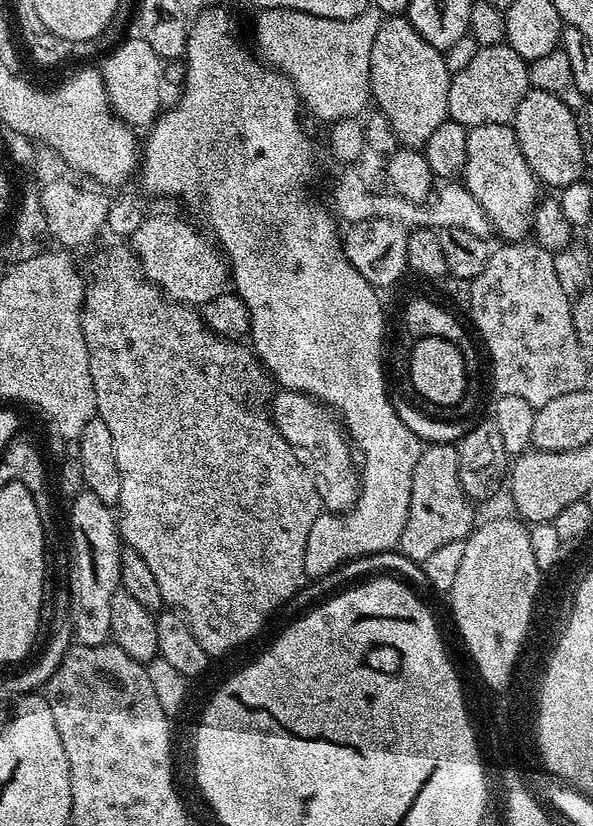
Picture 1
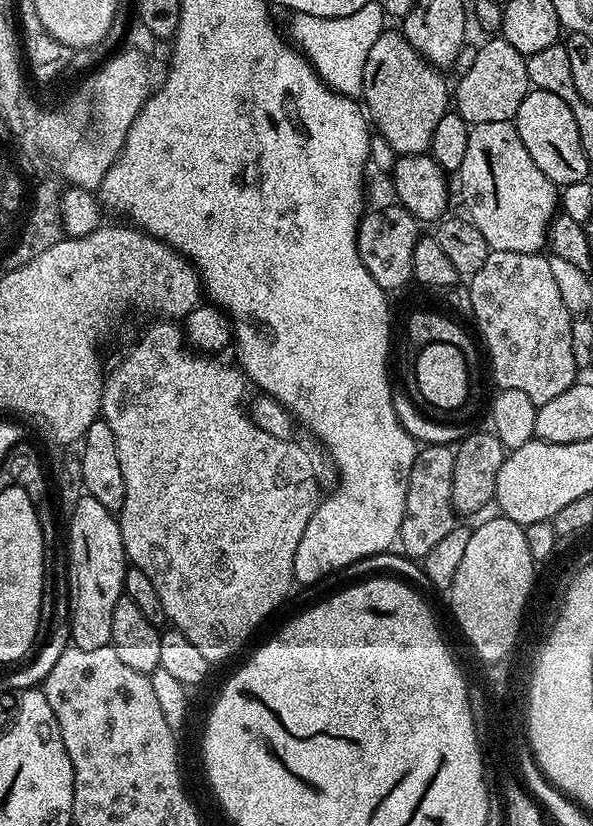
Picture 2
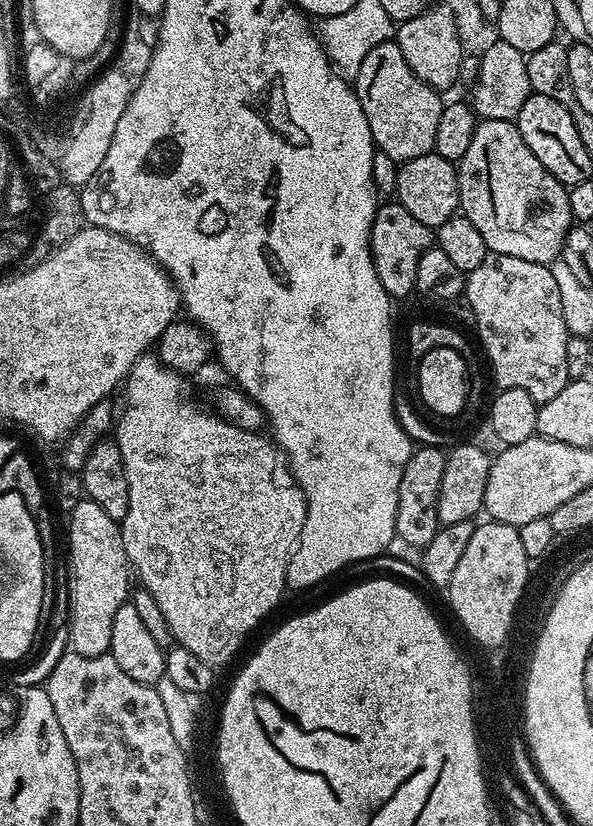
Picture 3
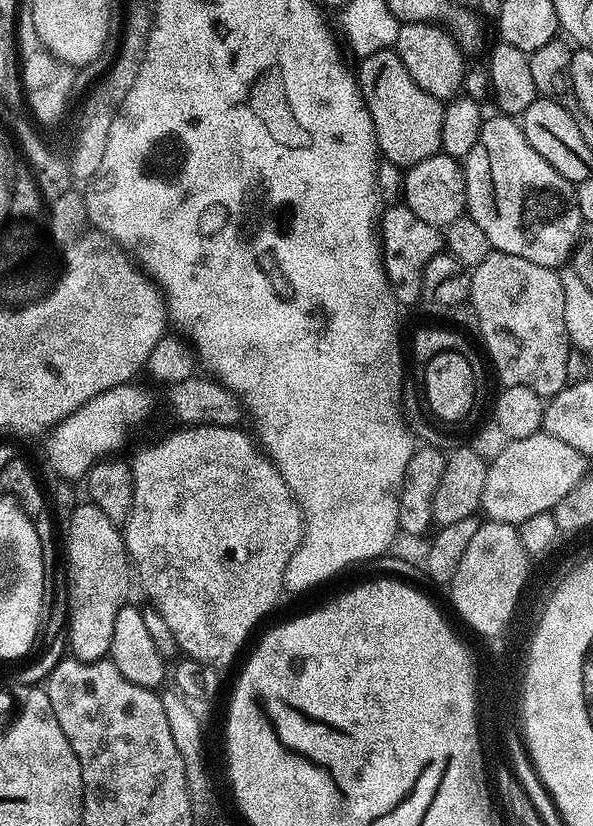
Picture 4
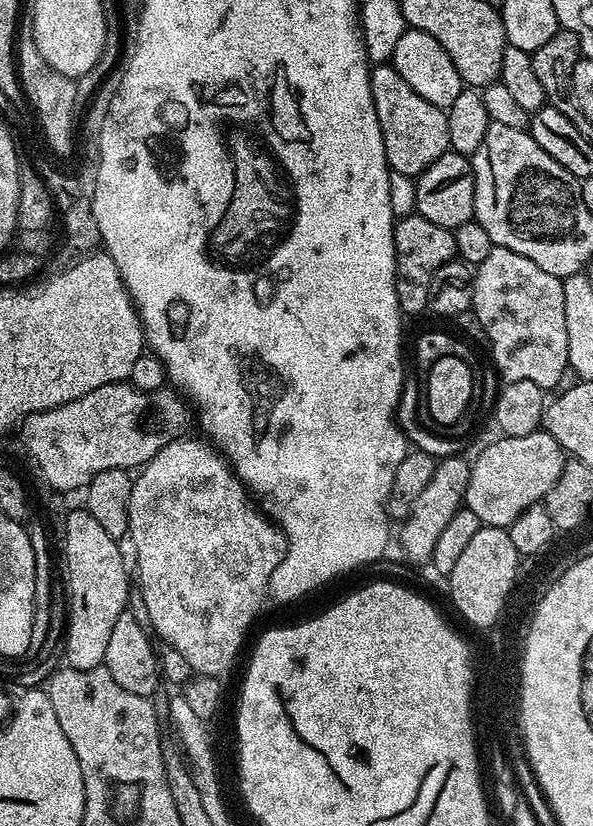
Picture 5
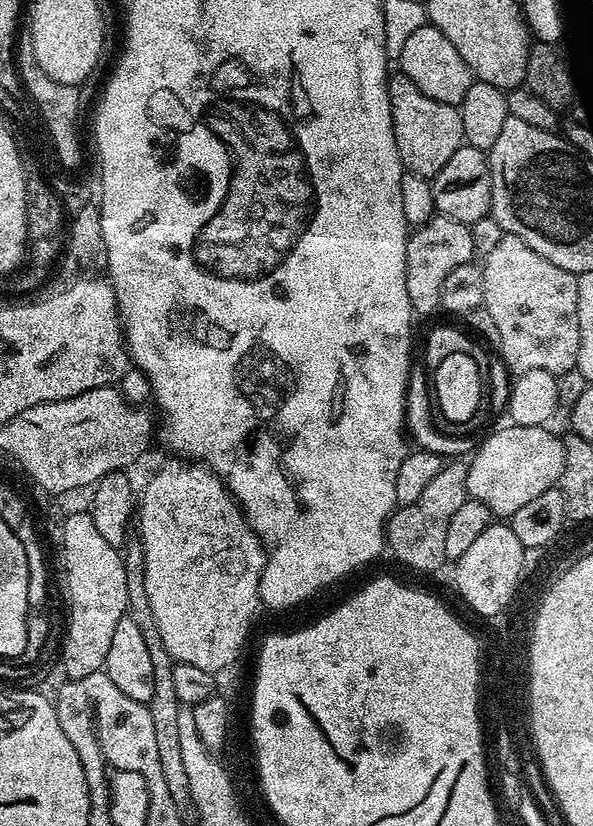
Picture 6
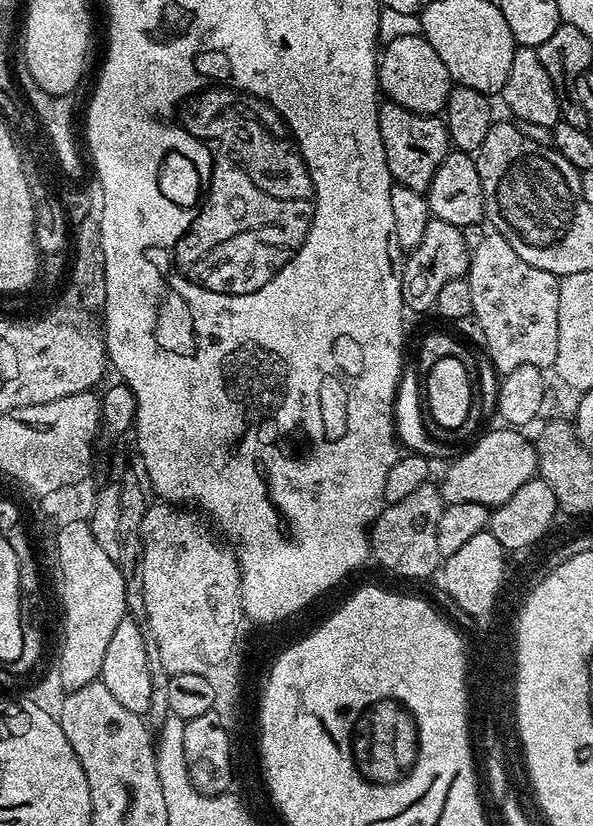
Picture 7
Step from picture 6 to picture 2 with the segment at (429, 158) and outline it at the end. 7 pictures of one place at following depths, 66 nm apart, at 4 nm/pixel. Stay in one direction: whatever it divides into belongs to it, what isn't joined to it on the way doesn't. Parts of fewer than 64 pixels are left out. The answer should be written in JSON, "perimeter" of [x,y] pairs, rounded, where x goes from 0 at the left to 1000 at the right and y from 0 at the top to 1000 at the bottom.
{"perimeter":[[[649,36],[637,46],[637,51],[624,56],[624,67],[617,70],[617,80],[610,85],[610,126],[632,159],[644,167],[651,167],[651,172],[658,172],[669,190],[705,189],[722,184],[725,172],[732,167],[732,156],[759,133],[759,102],[749,98],[749,92],[750,88],[744,84],[713,73],[705,61],[698,61],[698,56],[685,51],[680,38]]]}

